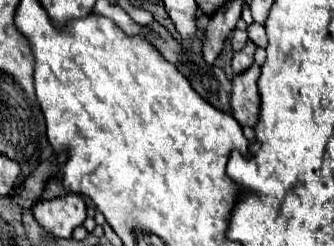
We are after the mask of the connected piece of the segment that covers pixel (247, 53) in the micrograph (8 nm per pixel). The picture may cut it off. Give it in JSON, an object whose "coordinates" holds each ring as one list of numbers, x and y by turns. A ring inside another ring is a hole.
{"coordinates":[[247,41,247,45,241,51,235,51,233,61,231,61,233,73,241,73,243,69,247,69,253,63,253,53,255,53,255,43,253,41]]}

